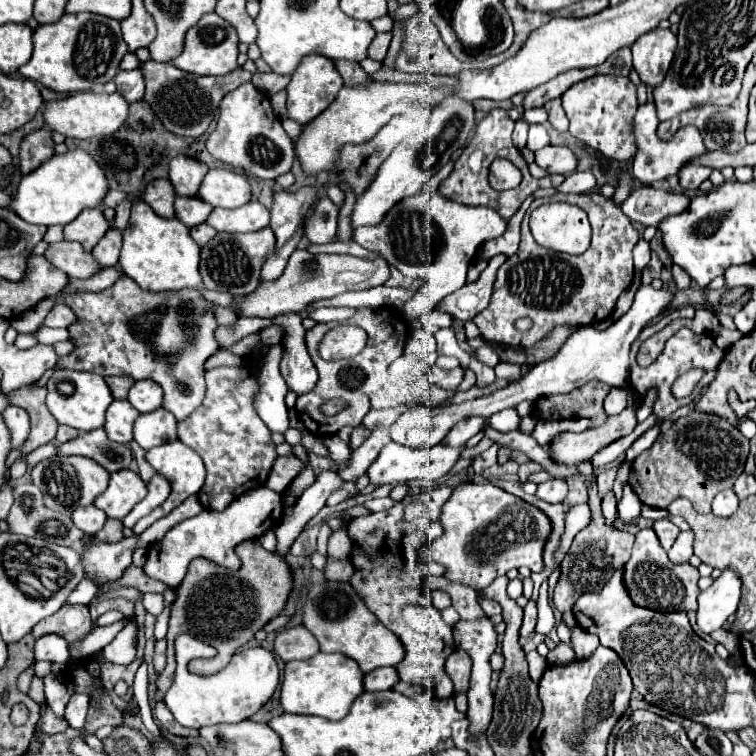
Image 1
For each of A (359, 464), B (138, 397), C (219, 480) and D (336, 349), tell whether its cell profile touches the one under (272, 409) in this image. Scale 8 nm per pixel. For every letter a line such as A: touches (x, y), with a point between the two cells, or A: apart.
A: apart
B: apart
C: touches (256, 398)
D: apart

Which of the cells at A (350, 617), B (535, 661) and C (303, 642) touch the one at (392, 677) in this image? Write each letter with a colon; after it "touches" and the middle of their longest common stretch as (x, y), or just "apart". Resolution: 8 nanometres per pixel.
A: touches (372, 670)
B: apart
C: apart

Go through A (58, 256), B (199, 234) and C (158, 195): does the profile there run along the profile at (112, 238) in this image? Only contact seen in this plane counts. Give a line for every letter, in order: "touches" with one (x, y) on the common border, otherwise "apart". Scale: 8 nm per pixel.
A: touches (95, 260)
B: apart
C: apart

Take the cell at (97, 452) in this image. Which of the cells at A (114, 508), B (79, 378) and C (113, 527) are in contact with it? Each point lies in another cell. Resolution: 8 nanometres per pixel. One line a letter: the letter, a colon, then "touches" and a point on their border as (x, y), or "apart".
A: touches (120, 469)
B: touches (91, 430)
C: apart

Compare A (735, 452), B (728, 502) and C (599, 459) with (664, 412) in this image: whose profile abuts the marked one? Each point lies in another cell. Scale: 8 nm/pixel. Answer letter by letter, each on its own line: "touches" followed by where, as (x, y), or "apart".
A: touches (644, 450)
B: apart
C: touches (641, 433)

